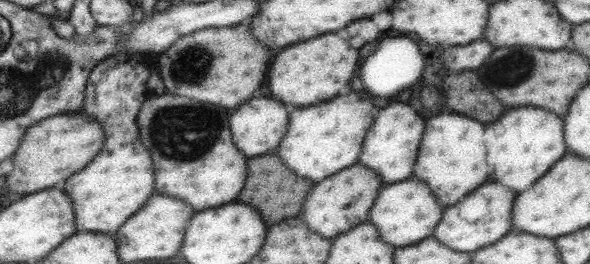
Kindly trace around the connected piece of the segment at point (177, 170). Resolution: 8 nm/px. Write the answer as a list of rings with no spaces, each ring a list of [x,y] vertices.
[[[169,92],[147,97],[137,119],[141,142],[155,162],[155,190],[183,202],[196,212],[238,200],[247,179],[249,158],[235,146],[229,110],[181,98]]]

